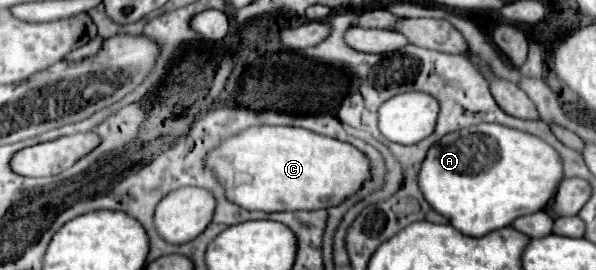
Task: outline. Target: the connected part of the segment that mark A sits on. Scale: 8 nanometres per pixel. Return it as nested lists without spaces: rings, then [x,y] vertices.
[[[501,124],[469,126],[465,128],[465,132],[461,130],[443,136],[437,144],[429,148],[429,154],[423,160],[419,172],[419,186],[433,210],[449,218],[451,226],[455,226],[459,232],[475,238],[511,226],[513,220],[517,220],[519,216],[539,212],[555,196],[561,180],[563,160],[551,144],[547,144],[539,136]]]

